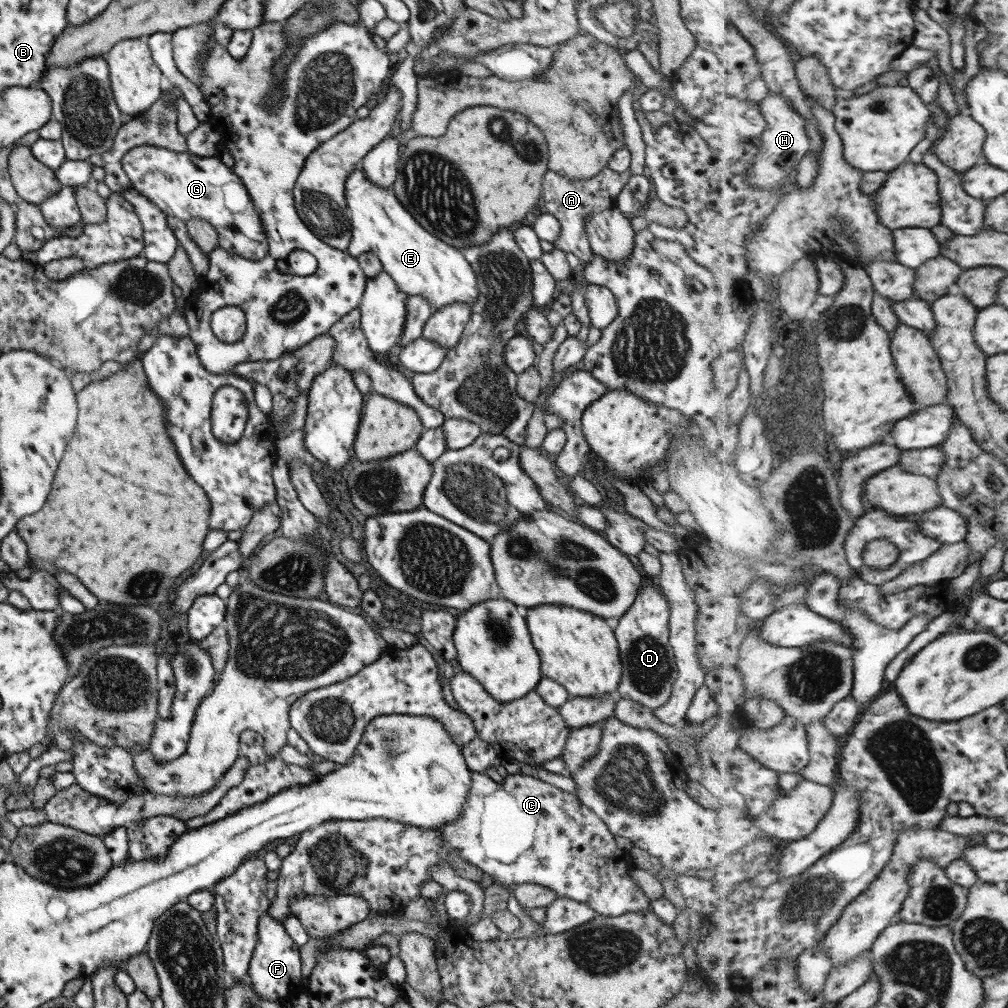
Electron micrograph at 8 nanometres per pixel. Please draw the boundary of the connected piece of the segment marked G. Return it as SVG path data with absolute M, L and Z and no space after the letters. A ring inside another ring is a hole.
M139 145L125 152L121 157L121 168L125 176L141 196L145 196L155 208L159 208L166 217L175 216L183 223L198 219L207 222L217 236L217 247L231 255L241 256L253 262L262 262L268 252L266 232L261 226L259 212L251 203L247 189L231 167L225 166L218 156L199 156L188 151L175 152L155 145Z

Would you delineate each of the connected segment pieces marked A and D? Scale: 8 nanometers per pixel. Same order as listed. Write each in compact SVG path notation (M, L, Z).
M607 166L601 168L599 172L595 173L595 176L587 180L569 180L555 172L545 172L545 176L541 180L543 208L545 208L545 212L554 216L560 225L559 237L553 242L553 247L555 245L564 253L573 254L585 263L589 261L593 252L590 250L584 232L583 220L587 218L587 215L591 215L591 211L603 211L607 207L615 206L617 194L627 183L629 175L628 169L623 172L615 172Z
M649 580L639 588L631 606L612 622L612 631L617 641L621 678L615 693L619 699L635 701L654 710L669 698L676 666L668 640L669 606Z

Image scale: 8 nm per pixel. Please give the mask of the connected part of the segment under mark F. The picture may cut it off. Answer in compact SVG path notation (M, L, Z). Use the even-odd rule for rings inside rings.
M267 914L259 916L257 942L246 971L251 979L250 989L265 1000L283 1003L286 999L301 993L299 947L289 938L282 924L275 922Z

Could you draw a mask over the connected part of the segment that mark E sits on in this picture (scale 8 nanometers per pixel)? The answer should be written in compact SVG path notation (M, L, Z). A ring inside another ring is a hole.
M360 167L351 170L351 174L345 179L343 187L345 187L343 196L347 205L352 233L345 251L348 256L356 259L363 252L374 253L381 262L383 271L394 280L397 289L403 295L407 297L419 296L431 306L433 311L453 303L465 303L469 309L473 306L478 298L475 273L467 260L464 260L460 250L447 246L437 237L433 237L421 228L410 212L407 212L407 209L399 204L395 194L389 192L387 188L371 184Z

